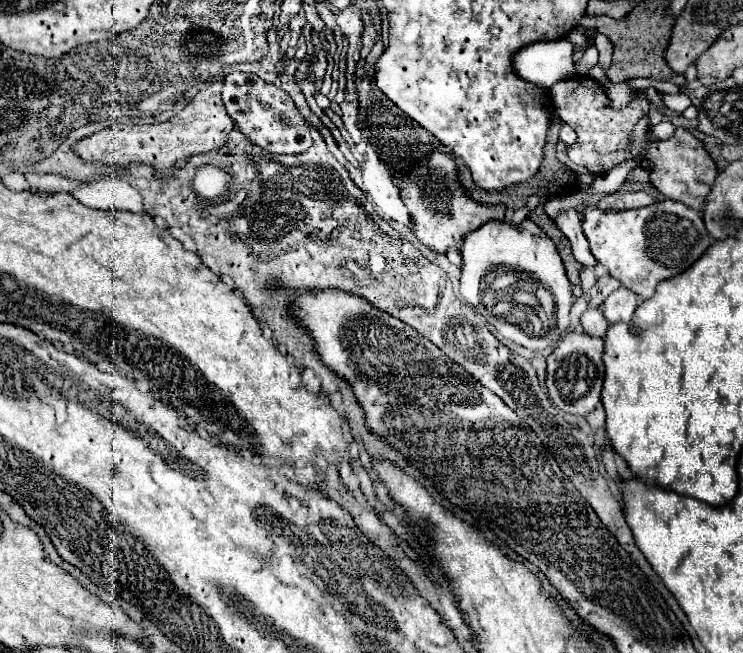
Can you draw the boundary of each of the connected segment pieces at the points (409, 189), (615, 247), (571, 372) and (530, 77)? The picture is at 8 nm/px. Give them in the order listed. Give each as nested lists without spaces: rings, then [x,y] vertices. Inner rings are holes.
[[[428,156],[428,160],[390,160],[386,164],[392,172],[390,178],[394,186],[400,190],[400,198],[408,208],[414,236],[436,252],[444,252],[450,246],[460,250],[460,242],[466,232],[480,228],[488,220],[504,220],[504,206],[486,206],[468,196],[460,186],[454,160],[434,160]]]
[[[660,200],[636,210],[600,210],[596,204],[588,204],[580,206],[578,212],[592,256],[642,300],[654,294],[658,282],[690,268],[712,244],[700,212],[676,200]]]
[[[568,332],[558,344],[558,348],[548,356],[546,386],[552,402],[560,410],[574,416],[588,416],[596,408],[596,404],[600,404],[602,380],[604,380],[602,350],[604,350],[604,340],[588,334]]]
[[[540,42],[538,46],[534,44],[528,50],[516,52],[516,56],[512,58],[512,68],[516,68],[516,74],[520,78],[536,86],[550,88],[552,82],[562,80],[566,72],[574,72],[574,64],[564,66],[562,58],[572,58],[572,50],[566,50],[566,42]]]

